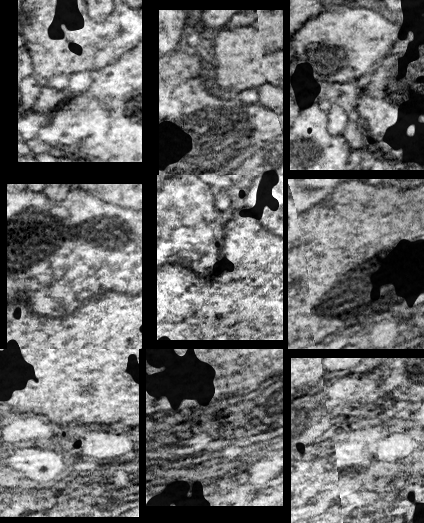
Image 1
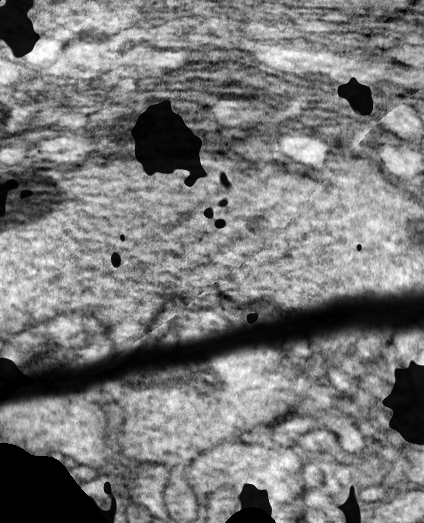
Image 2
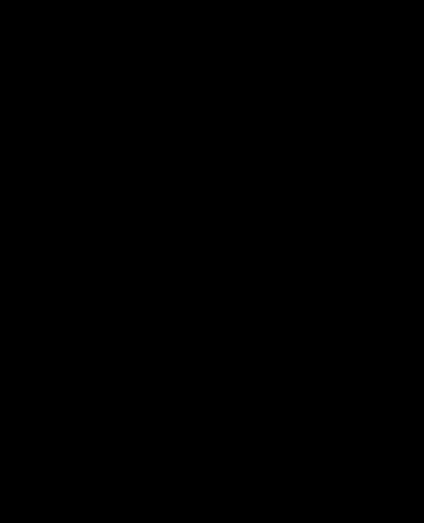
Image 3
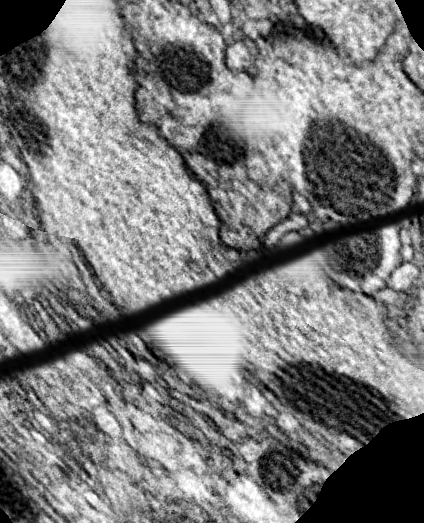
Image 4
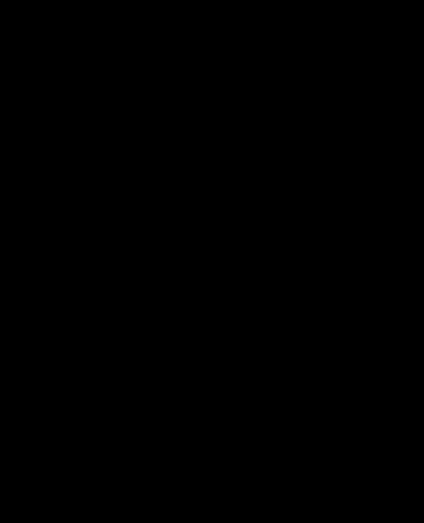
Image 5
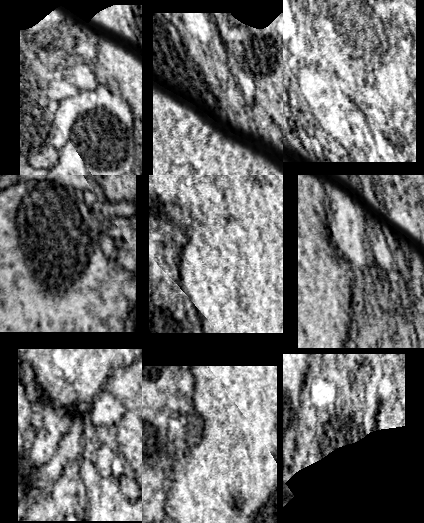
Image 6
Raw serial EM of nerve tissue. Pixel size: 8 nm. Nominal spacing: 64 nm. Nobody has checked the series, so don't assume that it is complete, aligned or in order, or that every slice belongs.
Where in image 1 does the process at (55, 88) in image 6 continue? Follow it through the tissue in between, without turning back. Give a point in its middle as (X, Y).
(355, 141)

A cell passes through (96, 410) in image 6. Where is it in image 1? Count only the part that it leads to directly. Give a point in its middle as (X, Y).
(57, 191)

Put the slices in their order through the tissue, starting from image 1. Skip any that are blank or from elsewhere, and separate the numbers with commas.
1, 2, 4, 6

